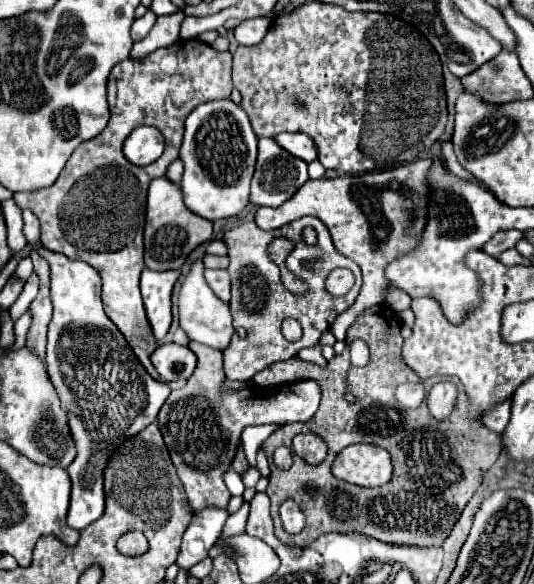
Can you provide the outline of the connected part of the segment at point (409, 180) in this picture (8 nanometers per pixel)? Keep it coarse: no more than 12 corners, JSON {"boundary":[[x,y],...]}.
{"boundary":[[432,158],[308,180],[256,212],[262,230],[316,216],[363,283],[300,359],[326,367],[360,310],[384,302],[386,264],[420,242]]}

